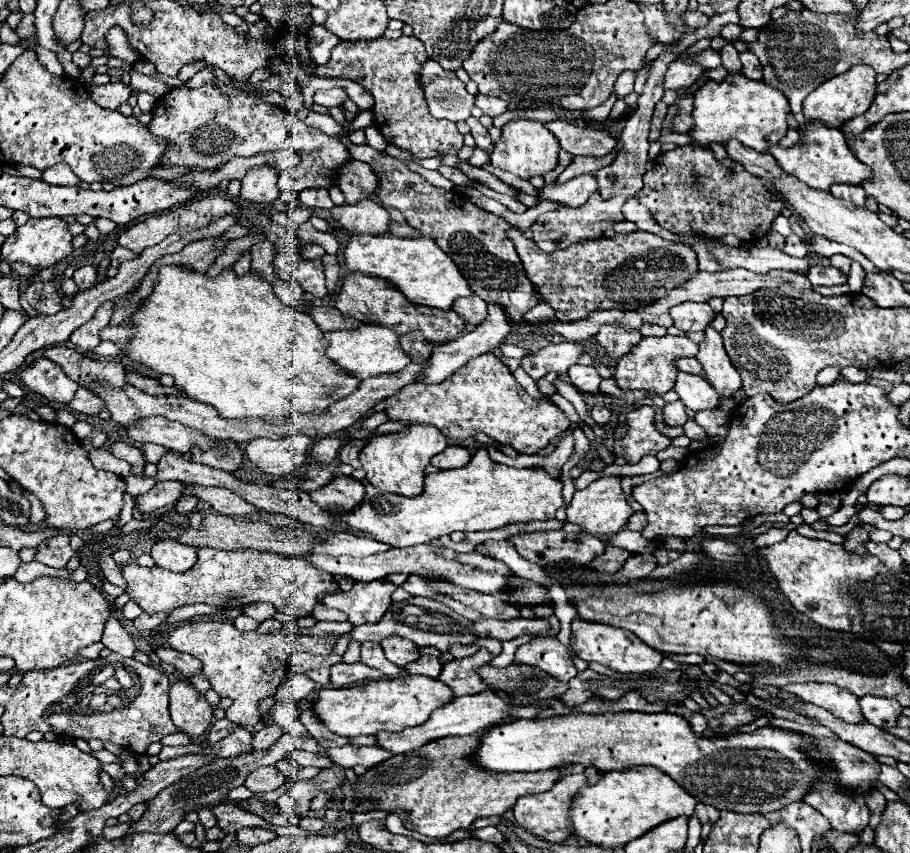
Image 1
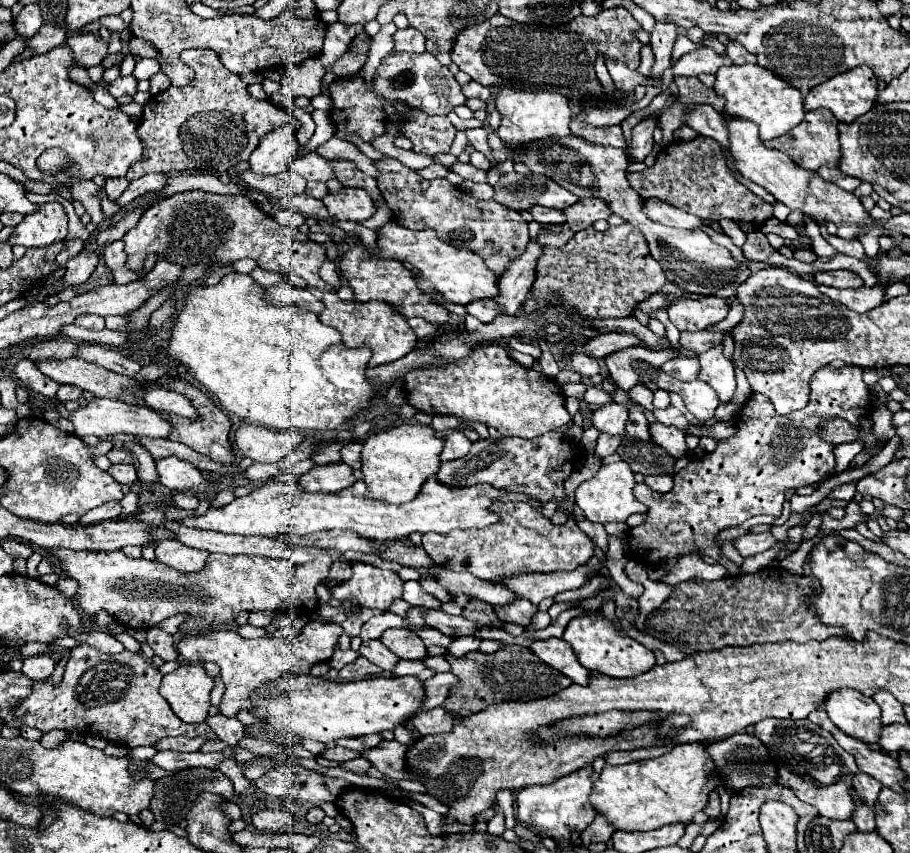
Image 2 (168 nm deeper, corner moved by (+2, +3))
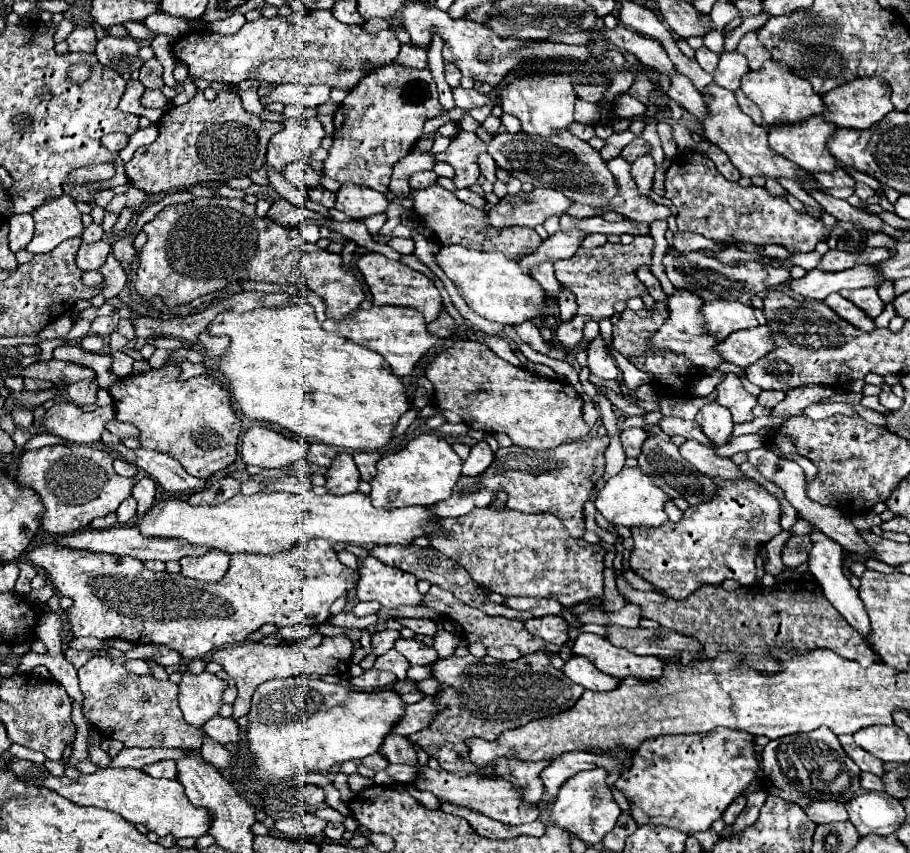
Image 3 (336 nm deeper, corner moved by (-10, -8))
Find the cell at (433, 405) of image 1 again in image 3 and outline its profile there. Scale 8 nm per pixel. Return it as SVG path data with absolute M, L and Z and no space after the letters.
M455 341L427 367L425 377L435 387L433 405L439 411L453 411L469 427L485 433L507 433L519 447L553 449L591 431L581 417L583 399L567 391L567 383L515 367L479 341Z

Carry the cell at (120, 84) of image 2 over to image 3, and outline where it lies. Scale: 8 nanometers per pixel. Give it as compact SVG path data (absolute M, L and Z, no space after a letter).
M145 89L143 97L139 101L143 107L157 107L157 109L165 109L169 103L169 99L159 89Z

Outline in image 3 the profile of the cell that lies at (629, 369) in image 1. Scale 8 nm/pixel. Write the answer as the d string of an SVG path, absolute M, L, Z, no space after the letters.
M753 327L731 333L727 339L715 347L715 351L729 363L747 367L761 359L767 351L773 349L773 339L769 327Z

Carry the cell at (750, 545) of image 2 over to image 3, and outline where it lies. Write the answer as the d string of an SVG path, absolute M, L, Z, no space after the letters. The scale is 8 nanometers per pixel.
M795 535L793 539L789 539L789 543L783 547L781 551L781 561L787 567L799 567L803 561L807 561L807 555L811 551L811 541L809 537L801 537Z

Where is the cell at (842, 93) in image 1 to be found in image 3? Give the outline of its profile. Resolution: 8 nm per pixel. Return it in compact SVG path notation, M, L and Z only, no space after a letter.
M859 77L851 83L845 83L823 95L823 119L835 123L837 127L849 129L869 129L877 121L881 121L889 111L893 111L891 103L891 87L883 79L875 77Z

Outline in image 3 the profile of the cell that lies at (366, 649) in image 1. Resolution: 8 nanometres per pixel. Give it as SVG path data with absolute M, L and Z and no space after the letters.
M391 649L391 651L387 651L385 655L377 657L373 667L379 669L379 671L389 671L389 673L393 673L397 679L405 679L407 669L409 669L409 661L407 661L401 653L397 653L395 649Z

